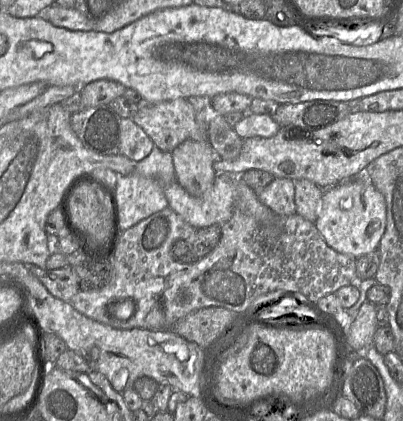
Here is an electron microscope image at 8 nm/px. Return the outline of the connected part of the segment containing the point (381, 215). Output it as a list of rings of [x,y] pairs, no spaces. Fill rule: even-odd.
[[[364,175],[323,189],[321,212],[315,225],[326,243],[355,258],[378,249],[387,223],[384,195]]]

